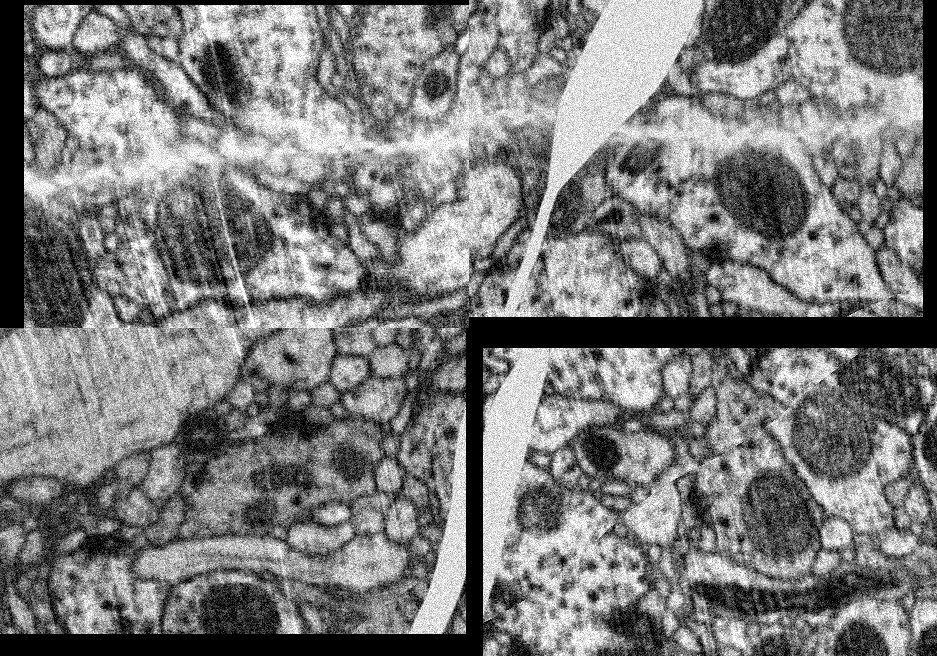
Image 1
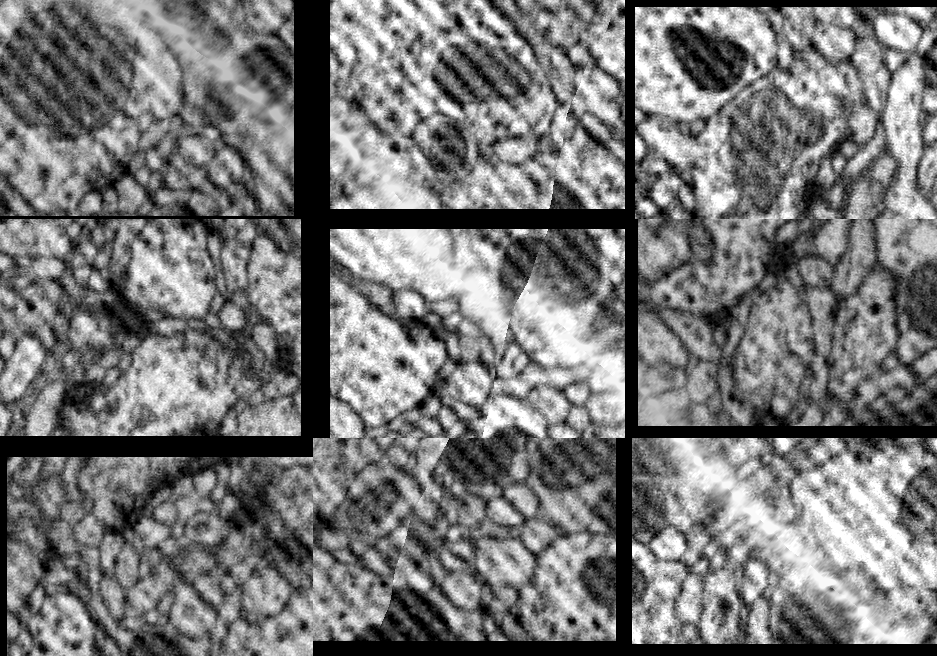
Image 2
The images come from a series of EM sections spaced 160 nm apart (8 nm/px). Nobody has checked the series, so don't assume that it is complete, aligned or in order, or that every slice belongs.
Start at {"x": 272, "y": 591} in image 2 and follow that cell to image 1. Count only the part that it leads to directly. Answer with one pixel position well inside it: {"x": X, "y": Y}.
{"x": 652, "y": 513}

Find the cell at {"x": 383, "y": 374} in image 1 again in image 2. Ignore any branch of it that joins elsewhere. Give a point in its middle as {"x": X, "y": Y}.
{"x": 607, "y": 409}

